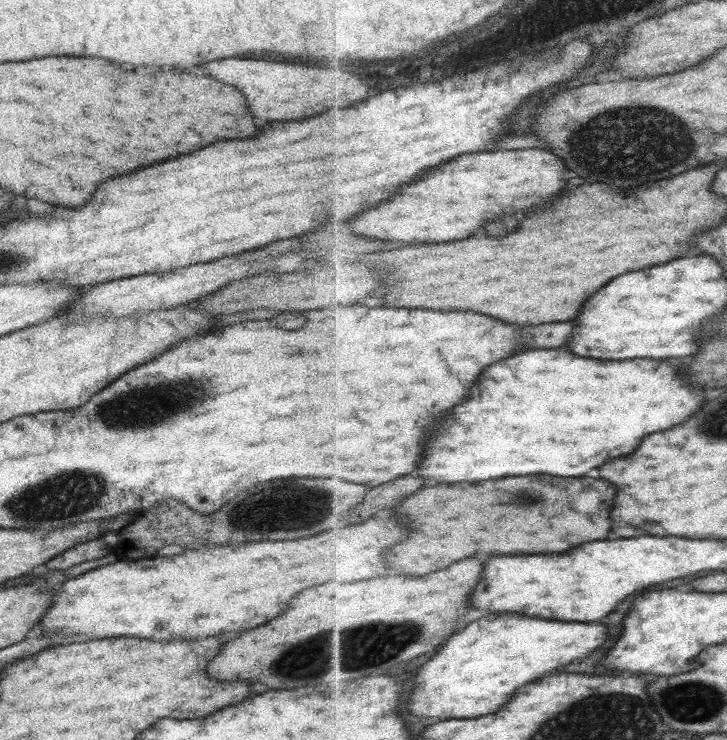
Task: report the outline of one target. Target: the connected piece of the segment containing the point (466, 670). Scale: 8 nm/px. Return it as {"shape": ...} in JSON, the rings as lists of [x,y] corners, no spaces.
{"shape":[[[488,613],[455,634],[449,644],[419,670],[409,708],[415,716],[431,718],[431,722],[495,714],[519,688],[535,682],[545,672],[585,658],[603,646],[607,638],[609,628],[605,624],[573,624],[521,614]]]}

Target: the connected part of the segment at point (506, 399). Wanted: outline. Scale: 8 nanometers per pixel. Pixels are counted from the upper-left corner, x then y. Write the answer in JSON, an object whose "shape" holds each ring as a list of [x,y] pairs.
{"shape":[[[529,350],[523,354],[517,354],[513,358],[501,360],[497,364],[493,364],[491,368],[487,368],[487,372],[483,372],[483,376],[479,378],[477,386],[471,390],[471,394],[467,396],[467,402],[457,406],[449,416],[447,416],[447,428],[443,424],[443,428],[429,440],[429,458],[427,458],[427,450],[425,450],[425,460],[421,462],[421,476],[431,478],[431,480],[441,480],[441,482],[479,482],[479,480],[491,480],[491,478],[505,478],[505,476],[529,476],[529,474],[553,474],[553,476],[585,476],[591,468],[599,468],[603,464],[607,464],[609,460],[633,454],[645,436],[655,434],[655,432],[665,432],[673,426],[683,424],[687,418],[691,418],[699,408],[705,406],[705,398],[703,392],[685,382],[685,376],[681,376],[679,366],[667,362],[667,360],[647,360],[647,358],[639,358],[639,360],[613,360],[607,362],[605,360],[593,360],[593,358],[583,358],[583,356],[575,356],[575,353],[567,350]]]}

